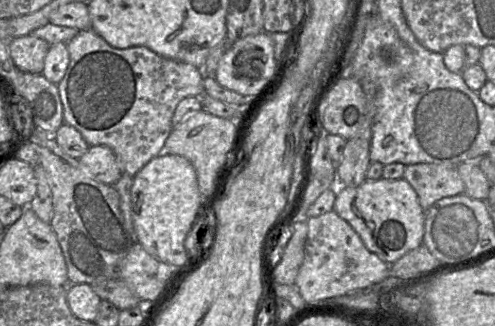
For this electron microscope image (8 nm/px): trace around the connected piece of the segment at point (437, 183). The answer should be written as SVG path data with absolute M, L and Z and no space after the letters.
M419 163L405 166L405 179L417 193L419 204L428 210L436 201L465 193L456 164Z

